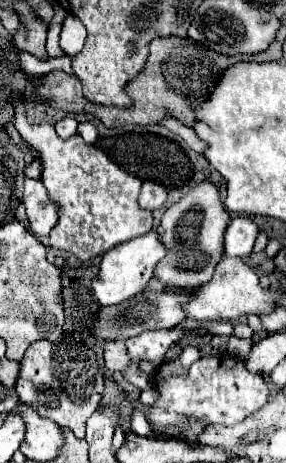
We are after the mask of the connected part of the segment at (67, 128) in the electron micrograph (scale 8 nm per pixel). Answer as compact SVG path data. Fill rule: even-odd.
M64 117L64 119L60 119L58 123L56 123L56 133L64 139L68 139L72 133L76 133L76 125L78 125L78 121L74 119L74 117Z

